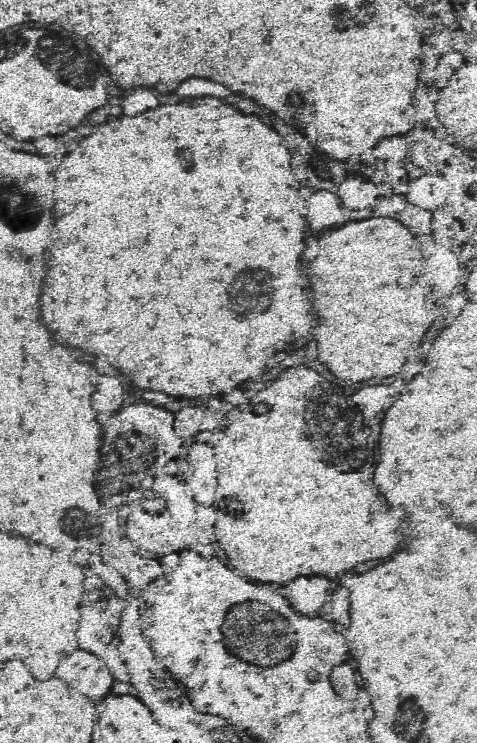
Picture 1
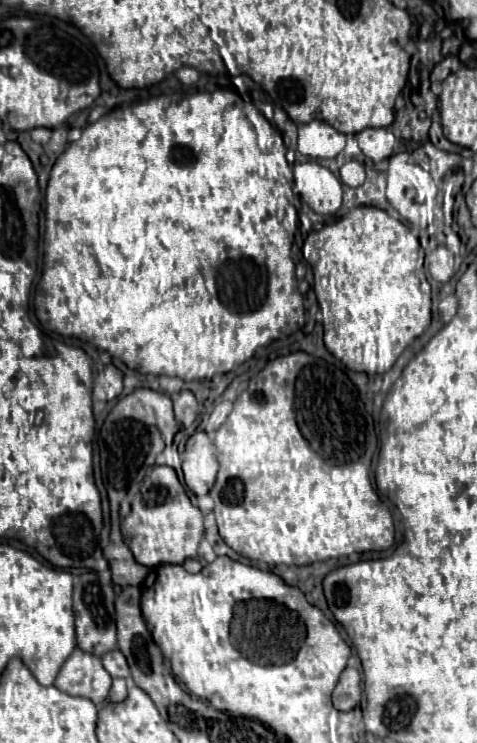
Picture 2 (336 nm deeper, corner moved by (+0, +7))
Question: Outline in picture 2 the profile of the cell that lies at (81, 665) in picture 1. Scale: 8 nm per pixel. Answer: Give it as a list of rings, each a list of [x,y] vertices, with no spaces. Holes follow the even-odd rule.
[[[75,649],[71,657],[63,663],[55,687],[73,695],[73,697],[87,697],[95,705],[103,705],[109,689],[111,689],[111,675],[103,669],[101,659]]]

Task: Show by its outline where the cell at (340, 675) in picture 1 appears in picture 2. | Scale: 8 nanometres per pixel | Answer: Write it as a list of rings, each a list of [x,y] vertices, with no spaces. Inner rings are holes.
[[[347,667],[333,691],[333,705],[339,711],[351,711],[361,701],[361,675],[357,669]]]

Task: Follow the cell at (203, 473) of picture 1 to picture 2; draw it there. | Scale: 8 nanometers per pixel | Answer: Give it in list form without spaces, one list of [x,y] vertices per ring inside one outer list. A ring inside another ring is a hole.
[[[197,431],[189,437],[183,455],[183,475],[187,487],[195,495],[207,495],[217,477],[215,445],[205,431]]]

